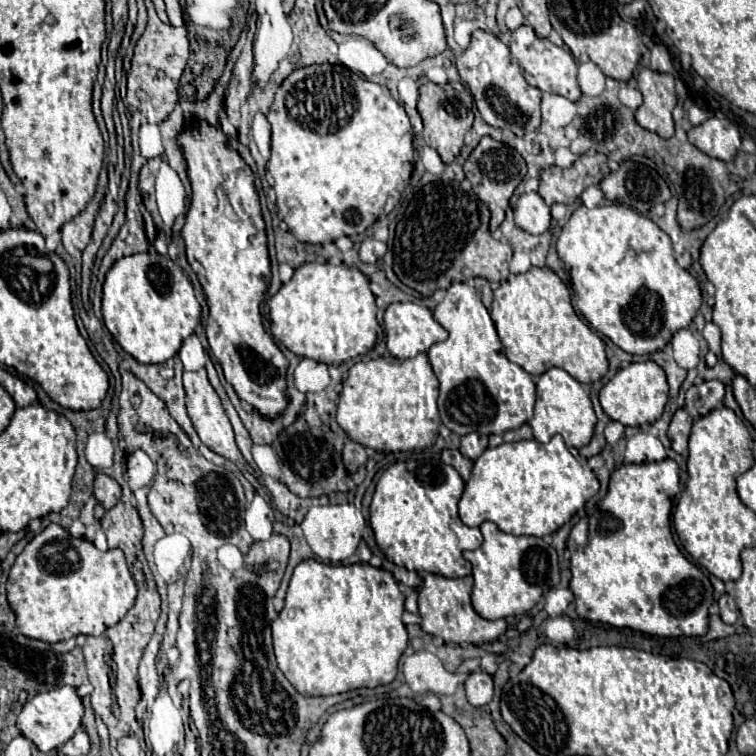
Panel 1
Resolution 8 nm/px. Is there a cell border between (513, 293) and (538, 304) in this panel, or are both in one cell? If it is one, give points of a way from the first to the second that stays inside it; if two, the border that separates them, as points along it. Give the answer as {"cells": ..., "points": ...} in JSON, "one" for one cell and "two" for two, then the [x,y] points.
{"cells":"one","points":[[525,296]]}

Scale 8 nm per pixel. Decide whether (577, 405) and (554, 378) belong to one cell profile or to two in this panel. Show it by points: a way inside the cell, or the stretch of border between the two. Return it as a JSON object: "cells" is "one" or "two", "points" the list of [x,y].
{"cells":"one","points":[[572,383]]}

